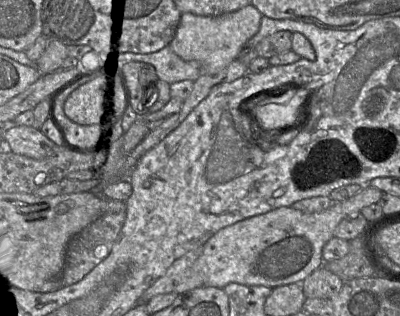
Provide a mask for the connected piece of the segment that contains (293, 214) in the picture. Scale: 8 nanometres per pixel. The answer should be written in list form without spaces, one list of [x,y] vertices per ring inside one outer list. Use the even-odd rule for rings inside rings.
[[[365,186],[347,200],[332,201],[332,205],[321,212],[304,213],[293,207],[280,207],[265,214],[239,221],[220,229],[205,243],[202,254],[196,261],[196,271],[202,276],[204,286],[221,289],[230,283],[270,288],[301,283],[308,275],[323,265],[322,249],[334,236],[338,224],[343,219],[358,216],[364,207],[378,203],[381,196],[382,191],[371,186]]]

